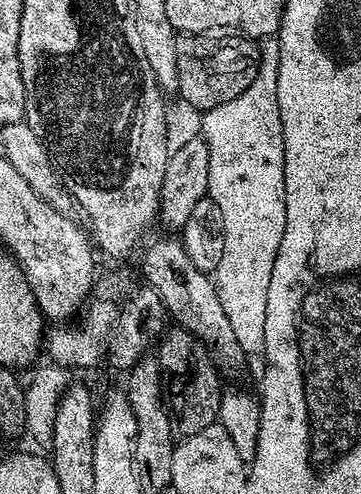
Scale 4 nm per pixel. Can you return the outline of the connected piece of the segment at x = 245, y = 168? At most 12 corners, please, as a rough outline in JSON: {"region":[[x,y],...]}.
{"region":[[278,39],[201,115],[222,221],[212,271],[238,346],[258,354],[284,240]]}

